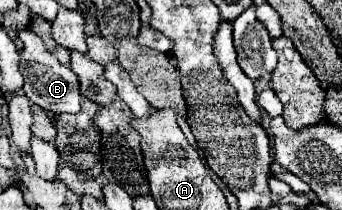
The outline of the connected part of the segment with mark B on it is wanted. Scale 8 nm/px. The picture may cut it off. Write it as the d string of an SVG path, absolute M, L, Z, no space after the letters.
M21 31L19 39L23 41L23 51L21 51L21 73L25 77L25 95L29 101L33 101L35 105L43 107L45 111L53 113L53 115L61 115L61 113L77 113L81 109L81 91L79 91L79 79L77 75L71 71L71 67L61 65L59 59L55 55L51 55L43 41L33 35L33 31Z

